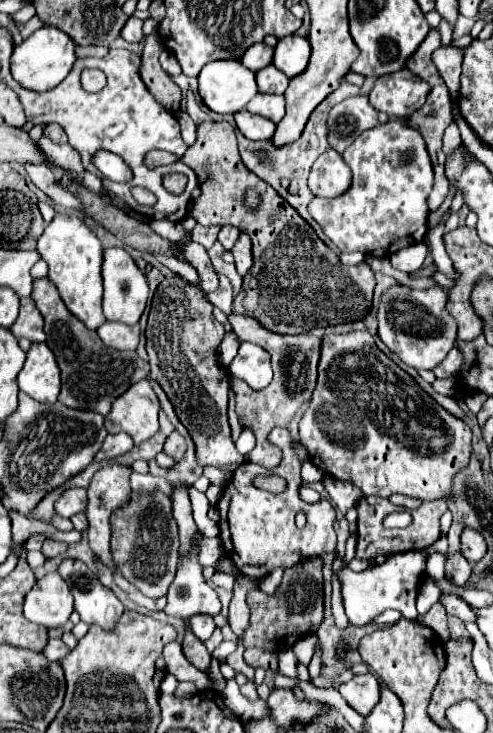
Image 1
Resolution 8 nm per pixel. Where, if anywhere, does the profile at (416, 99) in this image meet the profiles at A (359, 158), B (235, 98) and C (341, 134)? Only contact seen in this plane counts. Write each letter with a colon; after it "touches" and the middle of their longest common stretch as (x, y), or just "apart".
A: touches (398, 117)
B: apart
C: touches (371, 104)

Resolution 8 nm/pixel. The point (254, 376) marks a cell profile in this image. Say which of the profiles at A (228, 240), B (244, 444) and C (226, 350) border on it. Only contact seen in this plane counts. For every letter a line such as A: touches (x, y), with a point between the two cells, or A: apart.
A: apart
B: apart
C: touches (235, 354)

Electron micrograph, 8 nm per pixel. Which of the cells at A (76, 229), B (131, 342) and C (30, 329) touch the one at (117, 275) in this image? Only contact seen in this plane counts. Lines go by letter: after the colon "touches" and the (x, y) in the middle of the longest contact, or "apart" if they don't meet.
A: touches (102, 286)
B: touches (119, 321)
C: apart

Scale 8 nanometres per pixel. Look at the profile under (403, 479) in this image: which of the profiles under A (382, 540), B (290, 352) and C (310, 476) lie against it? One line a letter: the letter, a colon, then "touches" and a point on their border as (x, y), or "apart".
A: touches (376, 496)
B: touches (316, 370)
C: touches (316, 466)

